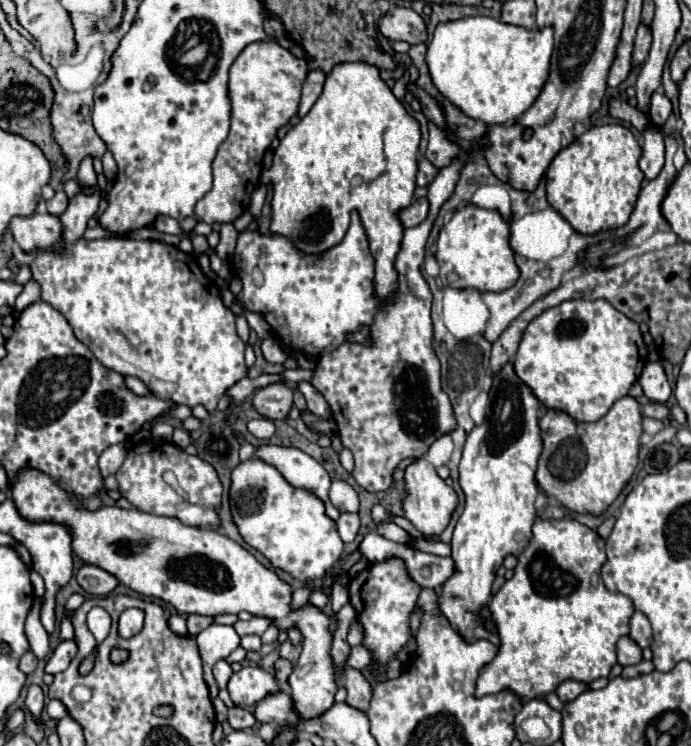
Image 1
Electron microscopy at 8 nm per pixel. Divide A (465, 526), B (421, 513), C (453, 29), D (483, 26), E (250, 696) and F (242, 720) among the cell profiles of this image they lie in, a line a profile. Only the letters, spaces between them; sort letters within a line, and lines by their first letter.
A
B
C D
E
F

